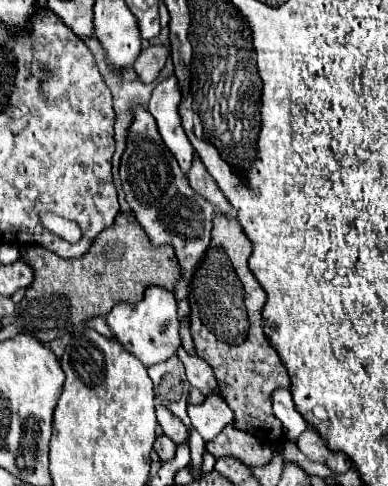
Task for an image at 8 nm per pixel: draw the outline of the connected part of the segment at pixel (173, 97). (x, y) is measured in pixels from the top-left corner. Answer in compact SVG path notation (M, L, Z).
M170 76L154 88L152 98L148 102L148 110L158 122L158 130L160 130L164 144L176 156L180 168L186 174L190 168L194 150L192 150L192 144L188 142L188 136L184 134L184 128L180 122L180 114L178 114L180 100L182 100L182 94L178 90L176 76Z

